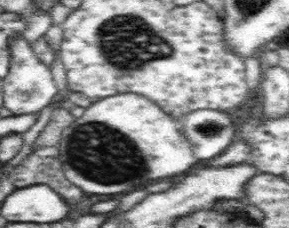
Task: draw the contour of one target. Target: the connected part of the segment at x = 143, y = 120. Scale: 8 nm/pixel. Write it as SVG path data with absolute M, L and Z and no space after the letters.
M118 93L91 102L81 117L74 118L73 123L64 128L60 141L60 160L66 179L81 187L84 193L87 191L95 195L129 193L149 183L151 179L165 179L179 173L189 173L193 165L199 165L190 141L182 131L179 118L165 113L155 102L136 93Z

